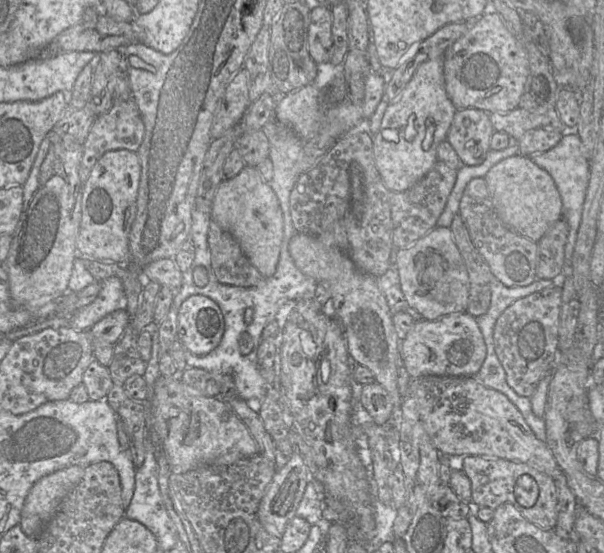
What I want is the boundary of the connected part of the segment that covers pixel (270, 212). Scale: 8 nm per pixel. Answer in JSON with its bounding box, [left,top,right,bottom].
[211,165,284,278]

